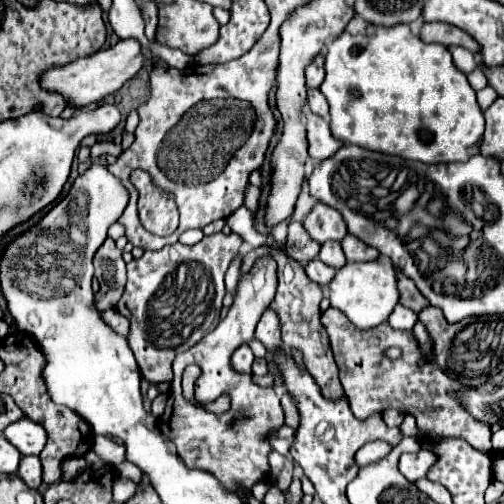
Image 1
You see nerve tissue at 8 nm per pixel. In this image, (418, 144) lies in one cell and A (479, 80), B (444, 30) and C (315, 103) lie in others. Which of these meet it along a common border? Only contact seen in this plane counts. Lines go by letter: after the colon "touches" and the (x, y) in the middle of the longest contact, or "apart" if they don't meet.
A: touches (470, 84)
B: touches (430, 42)
C: touches (323, 95)

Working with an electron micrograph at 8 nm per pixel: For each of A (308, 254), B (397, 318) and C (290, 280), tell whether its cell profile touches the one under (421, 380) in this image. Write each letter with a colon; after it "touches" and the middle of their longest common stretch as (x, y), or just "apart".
A: apart
B: touches (397, 328)
C: touches (332, 353)

